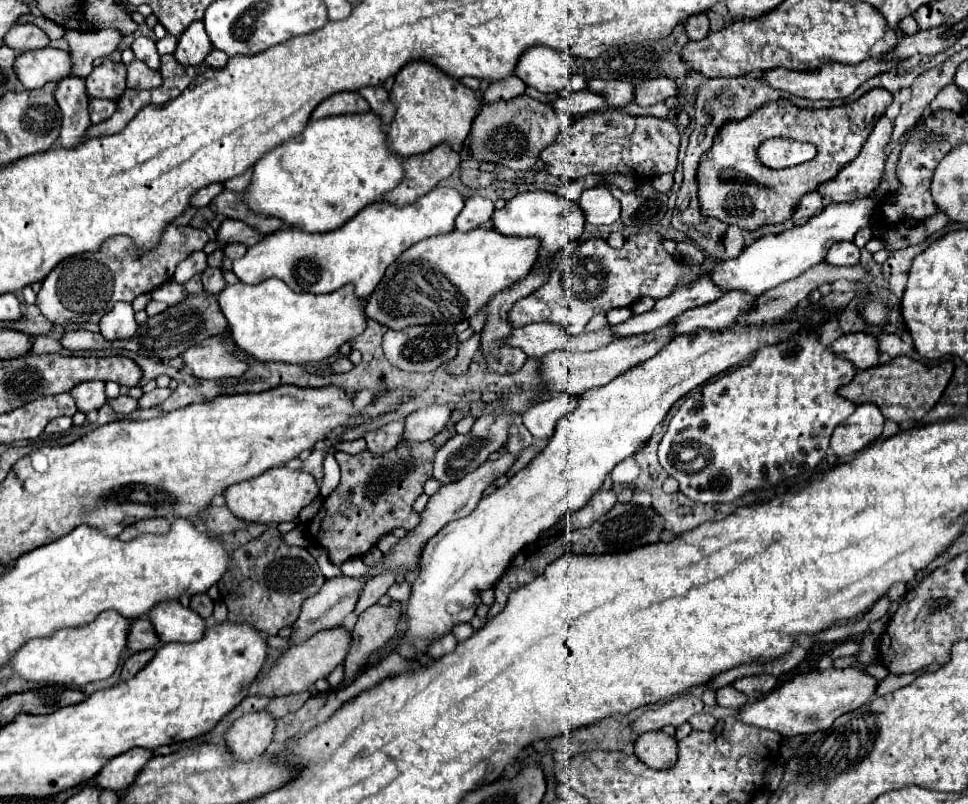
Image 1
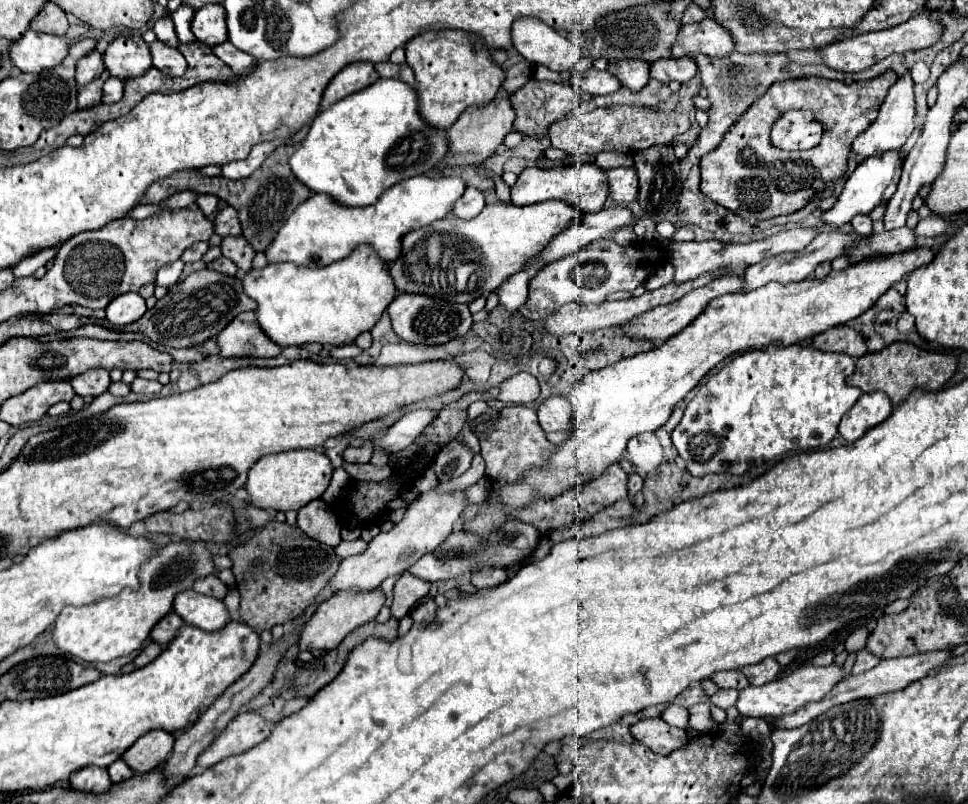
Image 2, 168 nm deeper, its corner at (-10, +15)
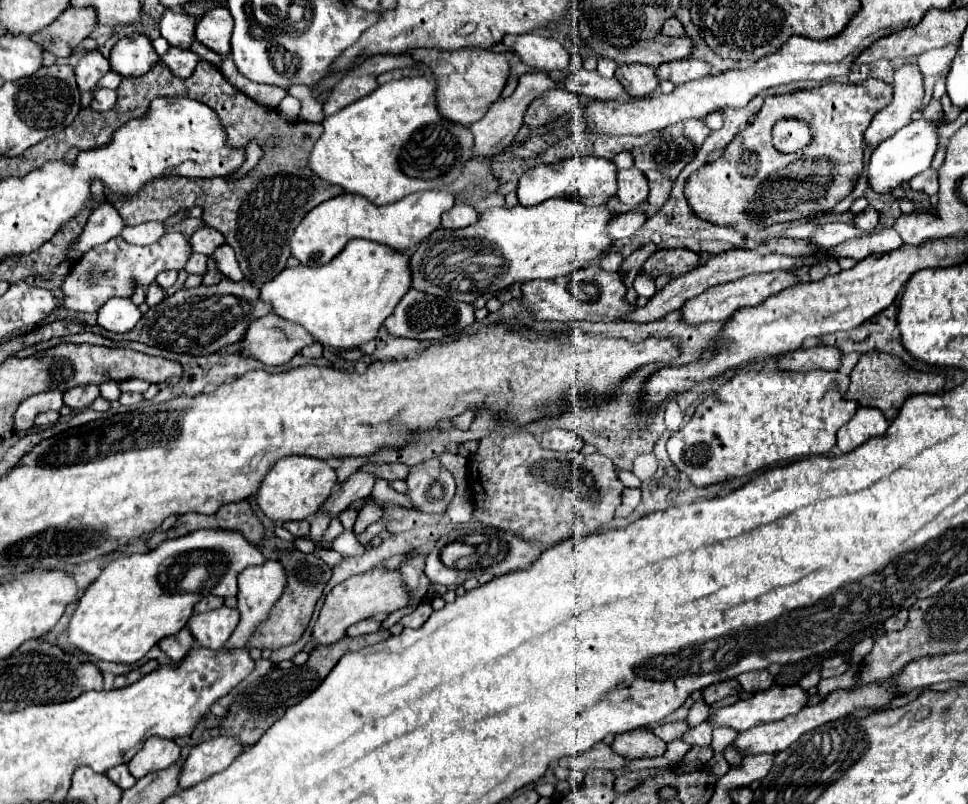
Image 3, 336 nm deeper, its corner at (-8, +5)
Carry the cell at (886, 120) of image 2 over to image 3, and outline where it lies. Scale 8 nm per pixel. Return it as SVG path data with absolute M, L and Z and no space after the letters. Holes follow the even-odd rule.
M904 64L894 72L894 98L892 102L882 108L872 124L868 126L864 138L866 144L876 148L880 142L896 134L904 128L916 110L922 110L922 96L924 96L924 78L916 64Z

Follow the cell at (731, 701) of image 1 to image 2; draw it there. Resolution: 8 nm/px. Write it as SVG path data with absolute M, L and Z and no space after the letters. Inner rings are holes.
M740 670L716 672L716 674L712 676L712 680L714 680L720 688L736 688L736 690L742 690L742 688L746 688L746 686L750 684Z

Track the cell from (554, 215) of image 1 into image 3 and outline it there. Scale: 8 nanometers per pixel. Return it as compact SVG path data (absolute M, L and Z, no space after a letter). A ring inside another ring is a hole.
M572 156L556 164L538 164L520 176L516 194L522 206L536 206L548 198L562 196L578 198L580 202L588 202L588 206L606 204L616 194L616 166L612 160L600 156Z

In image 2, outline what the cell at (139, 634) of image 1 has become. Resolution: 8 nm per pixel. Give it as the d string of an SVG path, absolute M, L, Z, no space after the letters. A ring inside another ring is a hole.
M168 612L150 632L150 638L160 644L160 646L166 646L174 636L176 636L176 630L182 626L184 622L178 618L176 612Z

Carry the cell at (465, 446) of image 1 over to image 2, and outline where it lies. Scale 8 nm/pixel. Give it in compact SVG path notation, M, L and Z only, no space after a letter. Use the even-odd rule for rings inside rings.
M452 440L446 448L442 448L442 452L434 458L432 462L432 470L438 474L438 478L442 482L458 478L460 474L464 474L470 464L472 464L474 452L460 440Z

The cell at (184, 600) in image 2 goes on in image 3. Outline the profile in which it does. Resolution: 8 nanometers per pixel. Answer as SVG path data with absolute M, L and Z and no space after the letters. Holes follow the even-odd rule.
M222 606L218 610L194 614L188 622L188 628L200 646L218 650L226 644L226 640L234 632L234 628L238 626L238 620L240 620L238 610Z

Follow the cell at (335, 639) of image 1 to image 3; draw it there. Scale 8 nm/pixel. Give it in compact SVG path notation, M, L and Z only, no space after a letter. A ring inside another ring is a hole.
M370 568L364 574L356 574L346 578L344 582L336 584L332 592L326 596L324 606L320 608L320 616L316 620L312 636L318 644L332 644L346 636L346 628L370 618L374 614L390 614L408 606L410 592L400 578L400 570L384 570L384 568Z

